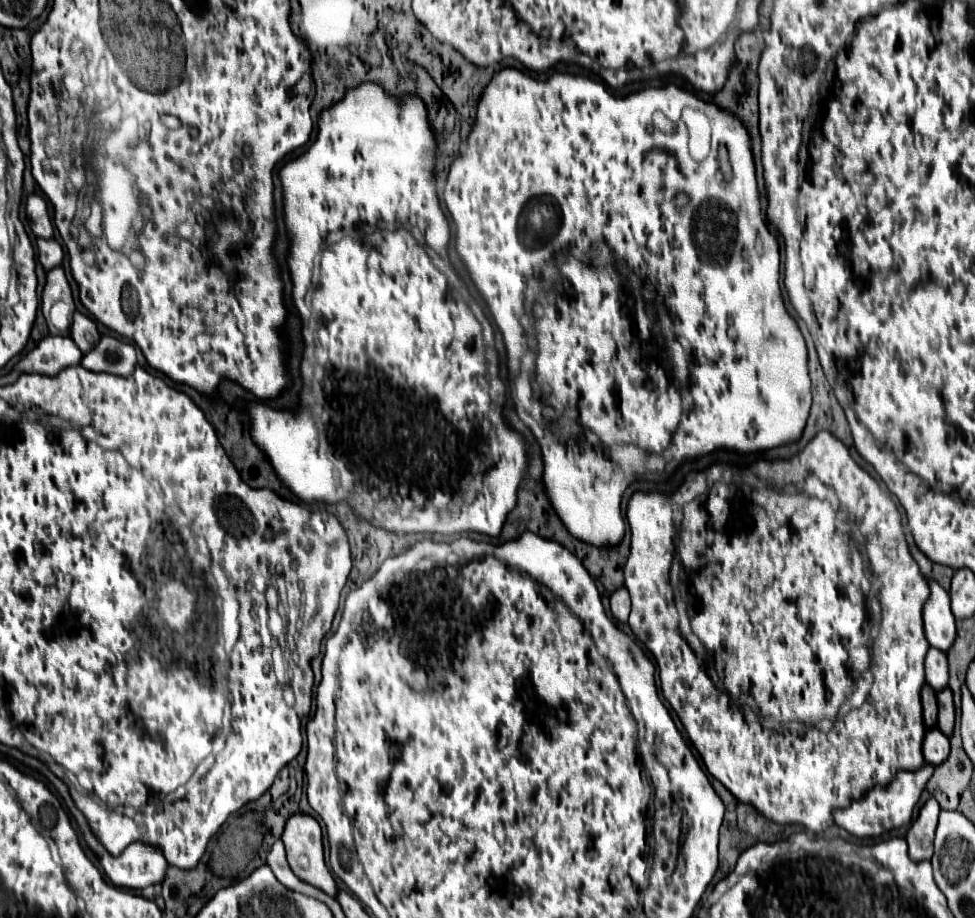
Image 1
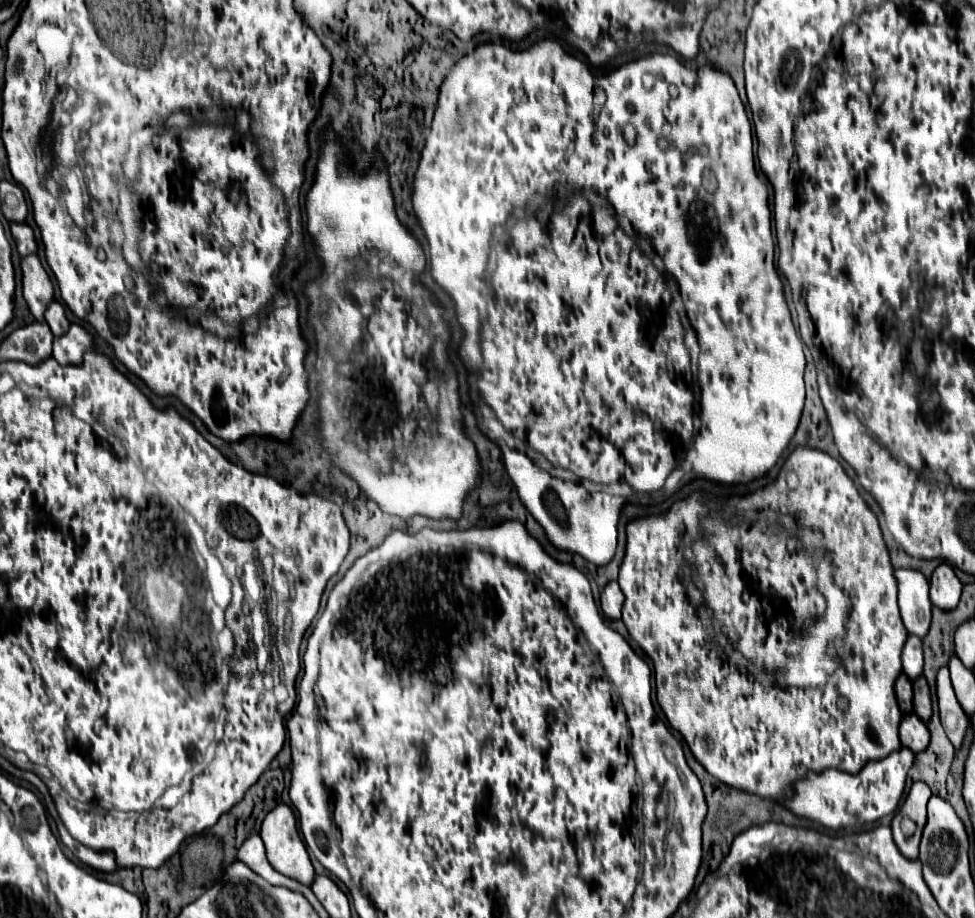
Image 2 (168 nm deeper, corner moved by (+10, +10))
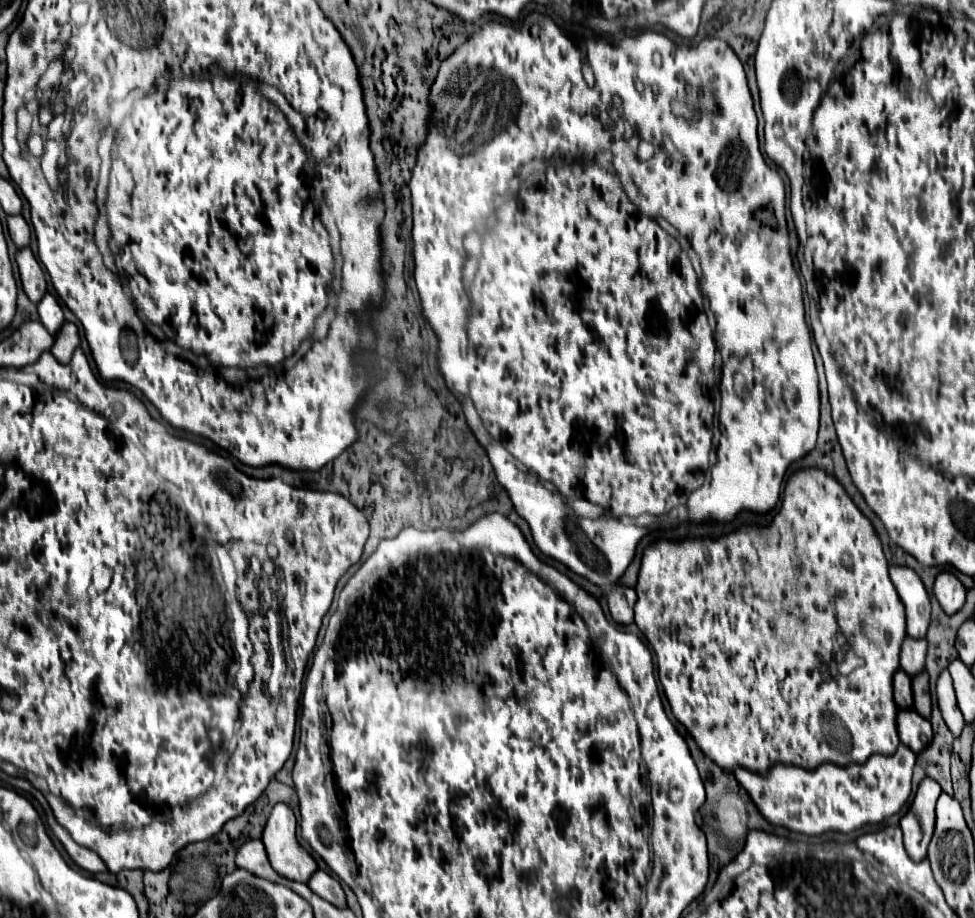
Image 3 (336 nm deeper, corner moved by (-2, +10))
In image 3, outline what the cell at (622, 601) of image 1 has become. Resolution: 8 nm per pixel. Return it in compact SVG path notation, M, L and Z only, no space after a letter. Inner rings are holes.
M614 585L608 593L608 609L616 623L630 625L634 621L634 603L636 603L636 591L632 587Z

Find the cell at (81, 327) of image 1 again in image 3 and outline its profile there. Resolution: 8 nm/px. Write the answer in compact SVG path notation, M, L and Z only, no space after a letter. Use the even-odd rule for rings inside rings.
M46 293L38 305L38 315L42 317L42 325L48 329L48 333L56 333L60 329L60 325L64 323L64 315L62 315L62 307L58 305L56 297Z

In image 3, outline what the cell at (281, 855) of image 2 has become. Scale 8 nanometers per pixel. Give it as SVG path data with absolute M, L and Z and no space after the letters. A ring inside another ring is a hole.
M278 803L272 809L262 839L272 869L282 877L306 883L318 869L312 855L296 839L296 817L288 805Z

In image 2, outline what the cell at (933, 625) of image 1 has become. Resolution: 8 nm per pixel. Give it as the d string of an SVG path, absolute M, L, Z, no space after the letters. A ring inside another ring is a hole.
M896 569L898 607L910 635L926 637L932 623L930 583L916 569Z

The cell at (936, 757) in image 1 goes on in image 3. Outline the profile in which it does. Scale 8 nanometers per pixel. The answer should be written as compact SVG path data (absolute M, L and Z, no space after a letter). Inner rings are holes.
M912 709L898 711L898 733L900 733L900 741L904 745L908 745L914 753L924 749L924 743L920 741L920 733L924 733L928 737L928 741L932 739L930 721L926 721Z

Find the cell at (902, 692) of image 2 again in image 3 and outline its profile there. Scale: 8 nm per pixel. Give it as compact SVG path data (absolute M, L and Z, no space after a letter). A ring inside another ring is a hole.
M902 669L894 673L892 687L894 687L894 701L898 709L912 709L912 685L910 685L910 677Z

